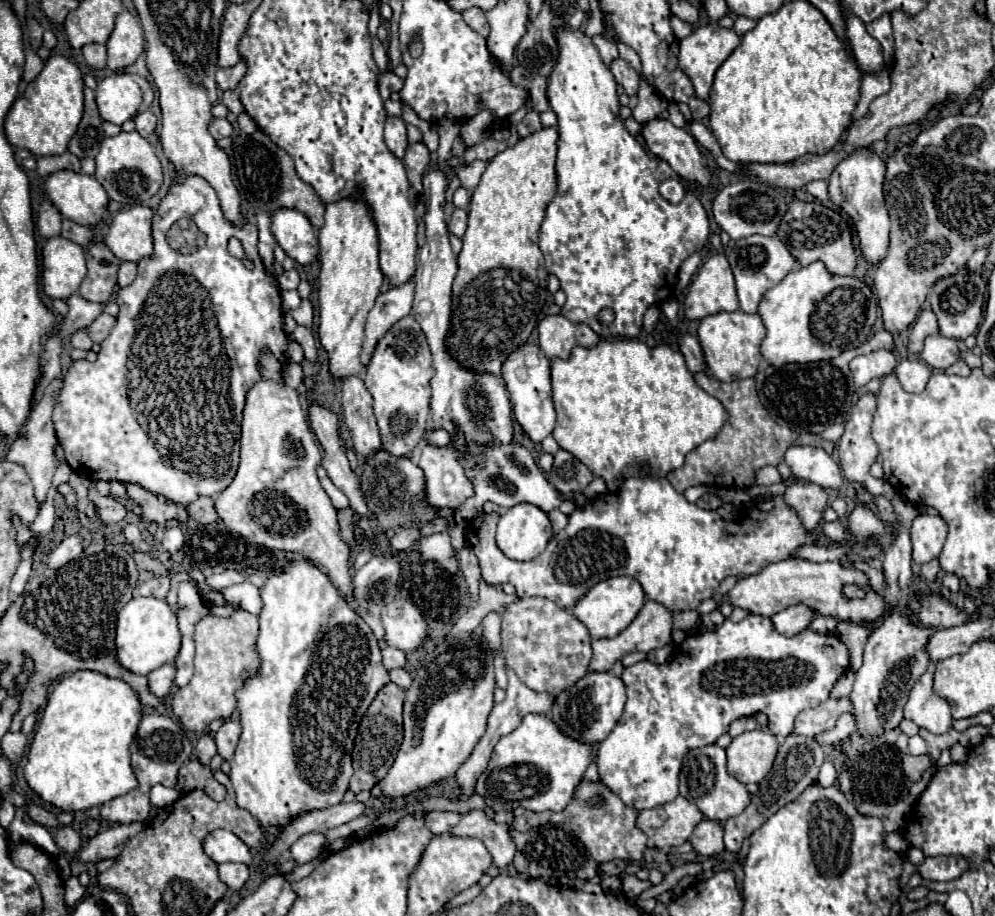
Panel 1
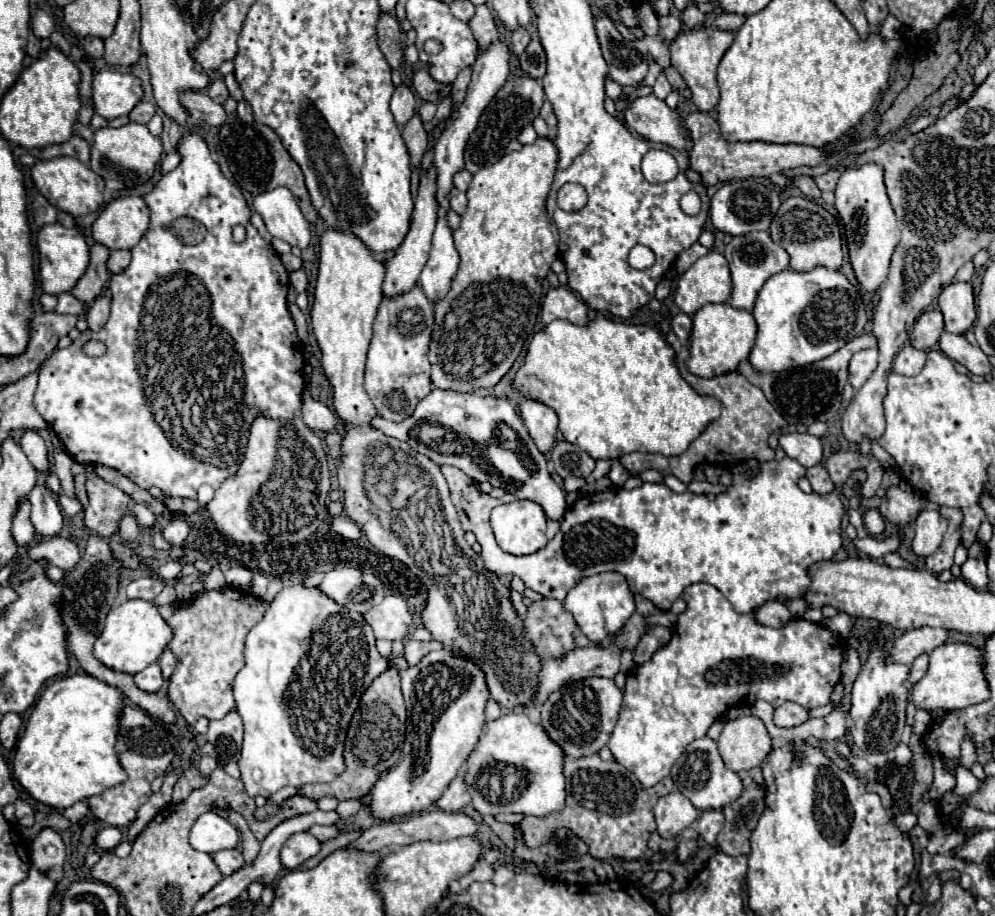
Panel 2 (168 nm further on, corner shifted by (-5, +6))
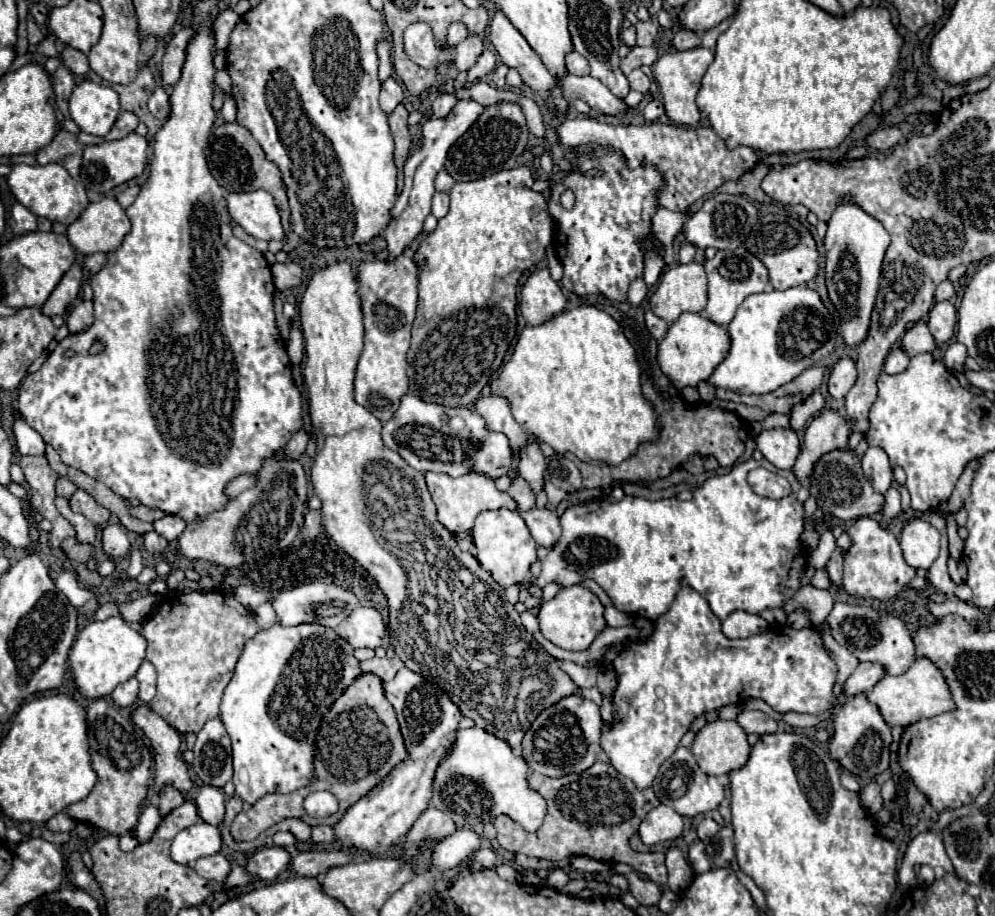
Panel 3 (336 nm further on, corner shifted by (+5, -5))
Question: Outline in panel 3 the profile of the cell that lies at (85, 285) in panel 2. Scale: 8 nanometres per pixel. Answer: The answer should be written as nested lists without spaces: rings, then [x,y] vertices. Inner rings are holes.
[[[73,265],[57,283],[57,287],[53,289],[53,293],[49,295],[49,299],[43,303],[41,313],[45,313],[47,317],[55,317],[55,315],[63,315],[67,311],[67,307],[79,297],[81,291],[81,283],[83,283],[83,271],[81,265]]]

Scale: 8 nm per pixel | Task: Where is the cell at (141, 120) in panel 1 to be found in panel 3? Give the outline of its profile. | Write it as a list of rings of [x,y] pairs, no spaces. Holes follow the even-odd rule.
[[[131,111],[119,113],[115,125],[113,125],[111,131],[105,135],[105,139],[107,139],[107,141],[111,141],[111,139],[123,139],[123,137],[127,137],[129,133],[133,133],[133,131],[137,129],[137,123],[139,123],[139,119],[137,119],[135,113],[131,113]]]

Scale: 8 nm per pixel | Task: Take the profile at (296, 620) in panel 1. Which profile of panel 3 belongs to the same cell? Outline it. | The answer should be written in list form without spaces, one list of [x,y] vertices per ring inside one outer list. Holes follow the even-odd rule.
[[[273,625],[267,631],[259,631],[253,639],[249,639],[245,643],[243,655],[237,661],[235,673],[231,683],[225,687],[223,699],[221,699],[221,721],[231,737],[231,747],[233,747],[233,785],[235,785],[235,795],[241,797],[247,803],[257,803],[257,799],[261,799],[267,793],[291,793],[299,787],[305,787],[311,777],[313,777],[313,753],[315,753],[315,733],[317,733],[317,725],[321,723],[321,717],[325,715],[325,709],[329,709],[329,705],[333,705],[333,701],[351,685],[351,681],[355,681],[361,675],[361,667],[359,661],[353,657],[353,647],[347,641],[341,641],[341,637],[337,637],[337,631],[321,627],[321,625],[297,625],[297,627],[281,627],[281,625]]]

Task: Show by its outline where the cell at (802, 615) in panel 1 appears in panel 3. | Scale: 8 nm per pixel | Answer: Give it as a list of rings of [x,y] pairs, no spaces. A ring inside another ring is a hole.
[[[731,613],[721,621],[721,631],[729,639],[745,639],[755,633],[763,633],[767,629],[767,621],[753,613]]]

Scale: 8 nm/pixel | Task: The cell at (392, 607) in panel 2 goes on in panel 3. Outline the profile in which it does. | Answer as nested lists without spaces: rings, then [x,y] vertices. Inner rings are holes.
[[[357,607],[347,619],[343,619],[337,629],[353,649],[357,647],[381,647],[387,635],[387,625],[375,607]]]

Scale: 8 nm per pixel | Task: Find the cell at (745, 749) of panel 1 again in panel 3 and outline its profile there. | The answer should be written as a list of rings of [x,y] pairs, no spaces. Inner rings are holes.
[[[711,721],[703,729],[697,731],[695,741],[691,745],[691,753],[697,759],[697,765],[701,771],[709,775],[723,775],[733,769],[741,769],[745,761],[749,759],[751,745],[747,743],[747,733],[737,725],[737,721]]]

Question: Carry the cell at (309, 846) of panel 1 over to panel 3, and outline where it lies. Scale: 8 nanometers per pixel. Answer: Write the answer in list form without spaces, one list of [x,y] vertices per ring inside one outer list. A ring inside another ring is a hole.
[[[261,847],[247,855],[245,869],[249,875],[259,879],[275,879],[281,871],[289,867],[291,855],[281,847]]]

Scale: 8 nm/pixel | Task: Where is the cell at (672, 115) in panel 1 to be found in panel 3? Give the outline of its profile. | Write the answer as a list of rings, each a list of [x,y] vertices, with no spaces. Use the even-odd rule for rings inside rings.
[[[655,97],[655,99],[651,99],[651,101],[647,103],[647,107],[645,107],[643,115],[645,115],[645,121],[647,121],[647,123],[661,119],[661,117],[665,115],[665,109],[663,109],[661,99],[657,99],[657,97]]]

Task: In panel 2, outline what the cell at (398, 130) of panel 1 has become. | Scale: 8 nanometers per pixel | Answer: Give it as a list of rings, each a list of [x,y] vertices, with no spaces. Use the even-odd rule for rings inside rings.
[[[399,86],[391,98],[391,114],[399,128],[403,128],[415,114],[415,96],[407,86]]]

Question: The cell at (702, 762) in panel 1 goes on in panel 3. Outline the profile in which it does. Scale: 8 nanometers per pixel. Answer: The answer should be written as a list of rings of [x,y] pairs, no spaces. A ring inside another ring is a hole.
[[[677,747],[675,753],[661,765],[661,769],[653,781],[653,791],[655,791],[655,797],[663,805],[669,805],[671,809],[675,809],[683,817],[695,817],[699,813],[709,813],[709,811],[717,809],[719,803],[723,801],[723,795],[725,795],[719,781],[713,775],[703,773],[697,767],[693,753],[685,747]]]

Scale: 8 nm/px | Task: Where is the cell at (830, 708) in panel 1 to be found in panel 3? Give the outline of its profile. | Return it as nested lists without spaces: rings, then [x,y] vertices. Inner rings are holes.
[[[741,711],[737,715],[737,723],[743,727],[745,733],[775,733],[777,721],[761,711]]]

